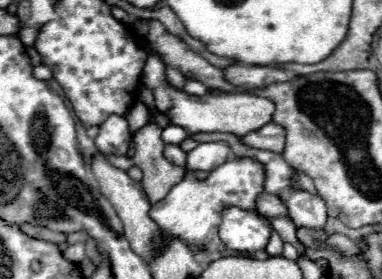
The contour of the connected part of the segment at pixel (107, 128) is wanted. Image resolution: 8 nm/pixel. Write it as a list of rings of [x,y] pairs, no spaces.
[[[112,114],[104,124],[100,124],[100,132],[94,142],[96,142],[98,152],[102,152],[102,154],[126,156],[128,142],[130,142],[126,118]]]

